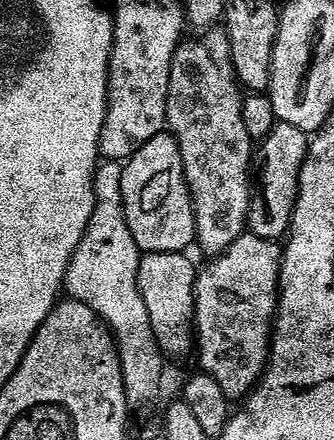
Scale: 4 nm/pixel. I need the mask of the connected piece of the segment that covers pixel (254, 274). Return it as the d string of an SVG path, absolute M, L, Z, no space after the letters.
M245 230L220 252L195 277L195 318L194 331L197 333L198 367L211 376L221 386L228 398L246 397L263 374L269 355L269 341L273 331L273 317L277 312L279 295L279 261L281 248L274 240L254 236Z

